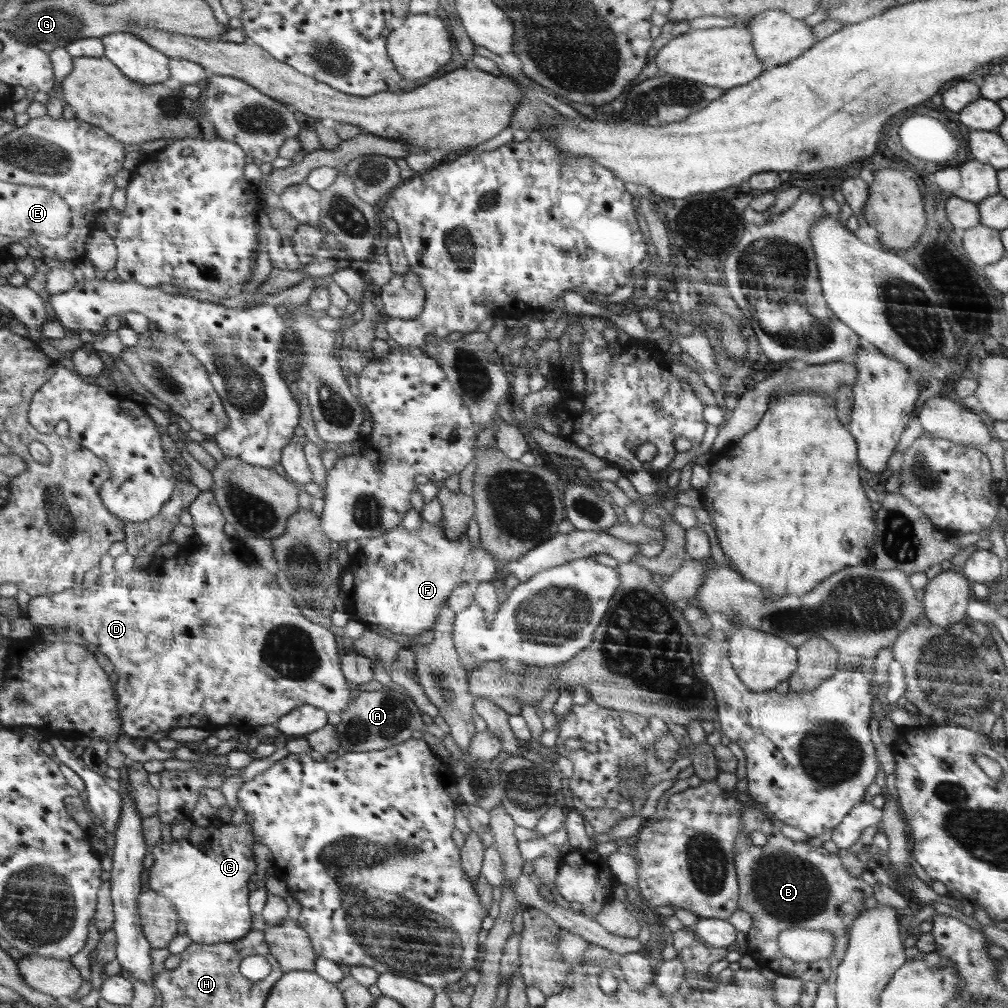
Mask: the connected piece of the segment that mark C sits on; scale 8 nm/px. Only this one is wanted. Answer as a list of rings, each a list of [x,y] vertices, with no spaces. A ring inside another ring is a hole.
[[[247,822],[223,823],[218,828],[214,828],[212,825],[199,827],[194,824],[185,838],[172,839],[169,842],[162,839],[161,843],[152,848],[155,863],[149,869],[149,886],[152,890],[164,893],[174,901],[182,922],[186,924],[186,934],[193,943],[236,943],[249,935],[250,928],[252,928],[252,913],[251,910],[248,910],[248,894],[251,893],[248,890],[248,882],[256,870],[254,854],[252,854],[254,842],[253,830]]]

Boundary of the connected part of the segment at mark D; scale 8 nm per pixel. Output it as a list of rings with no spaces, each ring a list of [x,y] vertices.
[[[202,492],[201,496],[194,499],[189,508],[190,516],[194,519],[194,531],[197,535],[195,545],[198,546],[198,554],[190,554],[186,558],[186,566],[182,568],[182,553],[164,560],[158,570],[146,570],[137,568],[134,572],[120,572],[112,570],[105,572],[96,586],[84,589],[84,586],[72,588],[70,591],[62,592],[55,596],[43,595],[32,599],[29,607],[29,618],[36,624],[38,633],[45,637],[61,636],[64,628],[75,626],[81,630],[82,635],[88,642],[94,643],[114,664],[114,671],[119,675],[116,685],[121,704],[121,713],[124,721],[126,735],[132,737],[152,737],[158,732],[173,731],[177,728],[196,727],[210,731],[218,731],[225,727],[233,727],[241,731],[257,732],[263,726],[274,725],[282,717],[296,710],[297,707],[314,705],[316,708],[323,708],[327,713],[341,712],[350,704],[355,694],[353,685],[344,675],[341,668],[341,656],[338,655],[338,646],[334,640],[334,634],[326,630],[326,626],[311,621],[290,596],[274,580],[274,574],[270,574],[265,567],[248,566],[242,562],[236,554],[228,552],[228,535],[224,534],[224,518],[221,508],[218,508],[217,499],[213,492]]]

